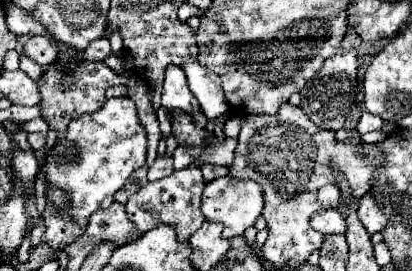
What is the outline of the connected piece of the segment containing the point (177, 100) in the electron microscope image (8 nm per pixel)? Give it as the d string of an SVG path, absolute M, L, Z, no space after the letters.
M169 66L165 70L165 84L163 84L163 96L161 106L167 110L179 110L185 114L191 114L193 122L199 128L205 128L207 118L203 116L197 98L189 92L185 72L181 72L181 66Z

